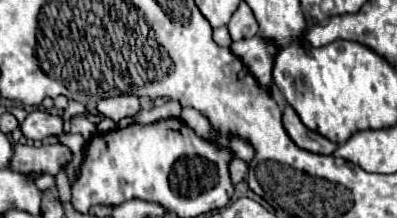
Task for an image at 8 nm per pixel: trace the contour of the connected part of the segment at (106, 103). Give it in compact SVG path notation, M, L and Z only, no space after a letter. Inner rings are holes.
M116 96L116 98L104 98L98 102L98 112L110 120L132 116L138 110L140 110L140 102L136 96Z

